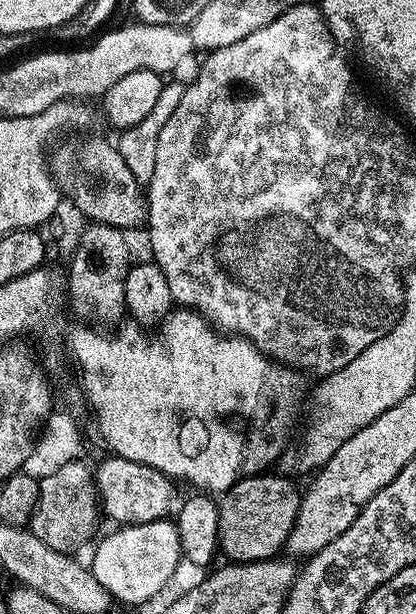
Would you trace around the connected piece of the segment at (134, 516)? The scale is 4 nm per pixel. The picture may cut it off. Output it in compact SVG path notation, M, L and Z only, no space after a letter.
M114 455L108 458L108 461L100 463L99 469L97 465L93 473L99 504L106 516L108 513L113 520L119 521L115 523L124 526L161 521L170 518L176 512L176 482L172 478L139 461L130 461Z

